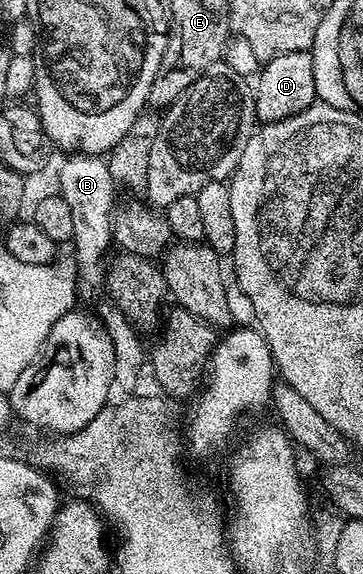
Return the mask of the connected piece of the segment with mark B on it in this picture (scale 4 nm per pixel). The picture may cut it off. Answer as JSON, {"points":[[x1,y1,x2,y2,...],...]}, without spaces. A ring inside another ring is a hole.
{"points":[[72,154,69,160,60,164,60,188,58,194,70,206,70,214,74,214,74,230,72,240,76,244,75,267,81,281,92,284,102,276,104,255,108,247,113,247,112,210,118,203,118,187,112,181,108,161,100,154]]}

